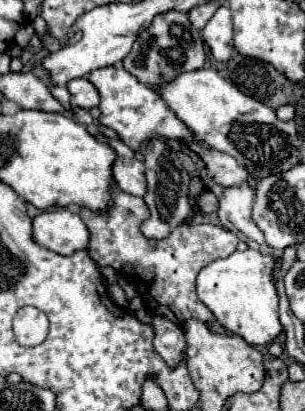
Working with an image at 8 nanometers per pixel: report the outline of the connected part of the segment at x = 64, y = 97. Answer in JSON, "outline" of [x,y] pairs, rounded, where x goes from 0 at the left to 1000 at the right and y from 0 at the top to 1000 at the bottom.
{"outline":[[[154,202],[161,207],[161,217],[167,217],[167,231],[213,260],[213,270],[233,270],[233,255],[226,255],[226,221],[220,221],[220,212],[174,212],[174,202]]]}

